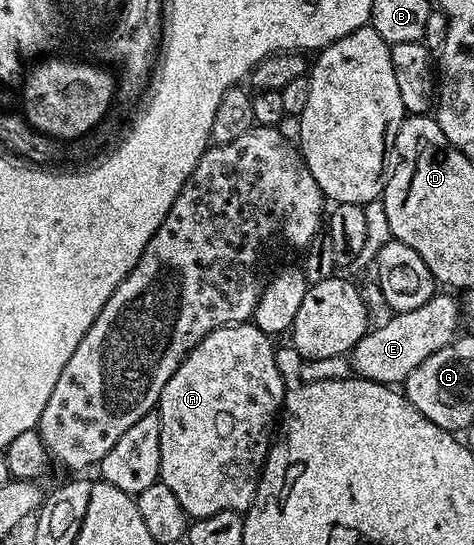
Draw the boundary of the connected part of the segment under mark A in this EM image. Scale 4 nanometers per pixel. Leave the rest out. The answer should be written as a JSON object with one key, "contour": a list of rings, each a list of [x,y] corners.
{"contour":[[[253,322],[227,324],[213,330],[189,352],[173,378],[165,382],[165,390],[161,390],[157,405],[161,434],[159,478],[165,486],[169,486],[169,490],[173,490],[177,502],[181,502],[181,510],[185,510],[191,520],[209,518],[209,514],[221,514],[221,510],[243,514],[251,507],[263,464],[267,460],[267,451],[277,432],[285,395],[275,350],[272,337]]]}

